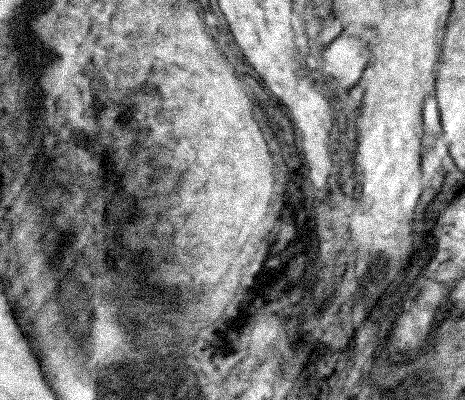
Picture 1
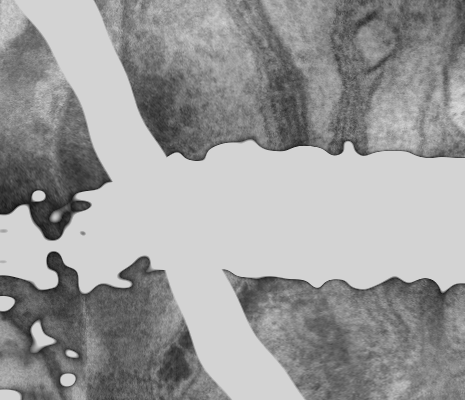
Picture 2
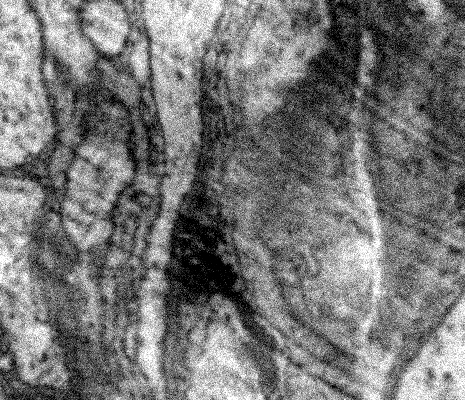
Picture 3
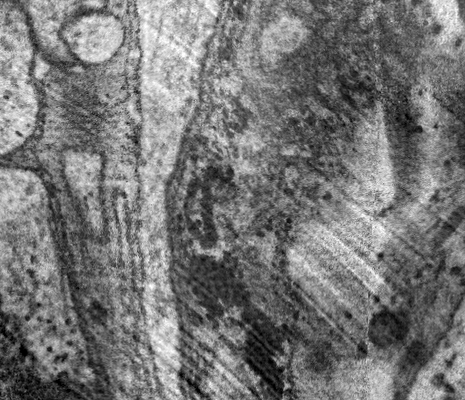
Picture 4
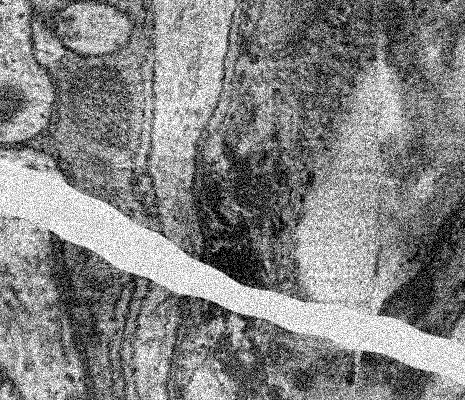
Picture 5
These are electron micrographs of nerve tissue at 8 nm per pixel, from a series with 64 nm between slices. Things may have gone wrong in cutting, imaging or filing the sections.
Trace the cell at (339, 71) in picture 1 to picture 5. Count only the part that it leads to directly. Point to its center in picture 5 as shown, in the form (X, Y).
(91, 31)

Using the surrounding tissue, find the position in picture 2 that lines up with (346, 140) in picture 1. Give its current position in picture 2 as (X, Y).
(351, 111)

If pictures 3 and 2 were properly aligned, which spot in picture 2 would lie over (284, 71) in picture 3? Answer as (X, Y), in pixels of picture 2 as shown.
(189, 55)

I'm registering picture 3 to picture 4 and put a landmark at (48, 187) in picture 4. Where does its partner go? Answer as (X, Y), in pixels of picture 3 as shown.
(55, 197)

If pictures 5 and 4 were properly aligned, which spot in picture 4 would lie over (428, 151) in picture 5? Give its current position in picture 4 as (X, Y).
(428, 184)

